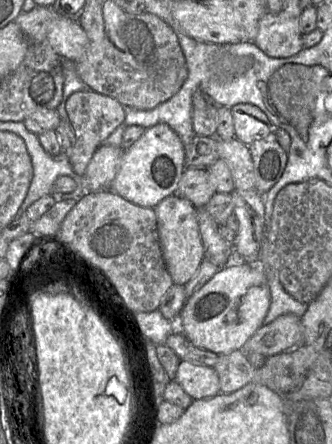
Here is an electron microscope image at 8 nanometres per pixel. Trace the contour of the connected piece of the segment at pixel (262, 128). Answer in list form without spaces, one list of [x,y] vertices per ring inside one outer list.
[[[249,103],[236,104],[230,108],[235,138],[246,145],[266,136],[273,126],[266,114],[257,106]]]

